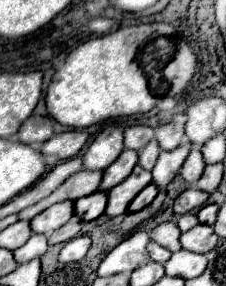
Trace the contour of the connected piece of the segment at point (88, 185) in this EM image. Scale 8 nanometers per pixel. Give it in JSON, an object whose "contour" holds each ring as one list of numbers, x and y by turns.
{"contour":[[80,170,78,174,70,176,58,190,54,190,48,198,40,200,38,204,26,208,24,212,18,212,18,220,32,220,36,214,40,214,44,208,50,208,56,202,64,202,64,200,72,200,76,202,78,198,84,198,88,194,94,194,100,186,102,180,102,172,90,172,90,170]]}

